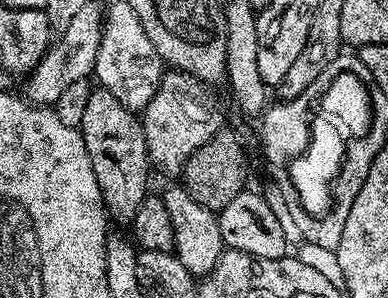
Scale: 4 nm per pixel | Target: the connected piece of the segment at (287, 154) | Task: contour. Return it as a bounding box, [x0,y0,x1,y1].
[259,56,371,201]

